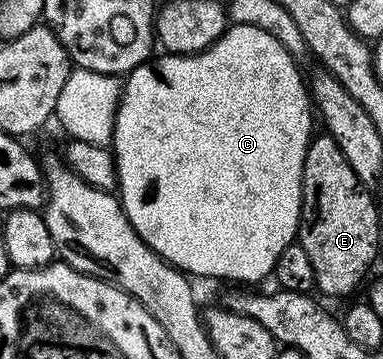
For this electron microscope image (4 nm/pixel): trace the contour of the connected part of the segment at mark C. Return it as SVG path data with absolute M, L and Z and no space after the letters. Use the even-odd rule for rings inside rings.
M233 23L211 44L205 52L195 52L193 56L161 55L161 60L153 59L137 66L127 73L120 93L120 105L116 108L116 121L112 131L110 151L116 158L116 182L118 199L128 215L130 226L168 264L180 269L189 277L209 276L212 280L241 280L241 285L256 286L259 280L273 275L278 262L278 254L286 250L296 239L300 230L300 203L302 202L302 170L306 162L308 141L314 135L314 105L310 99L310 88L300 77L297 58L286 51L278 38L272 37L258 26Z

